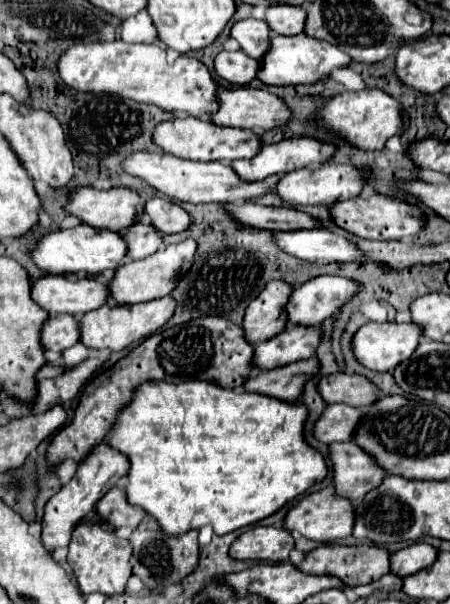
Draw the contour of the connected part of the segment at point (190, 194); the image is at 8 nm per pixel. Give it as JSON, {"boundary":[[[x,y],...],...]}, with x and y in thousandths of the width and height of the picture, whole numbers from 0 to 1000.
{"boundary":[[[302,250],[284,257],[284,263],[276,263],[276,283],[293,293],[320,296],[333,310],[373,323],[378,329],[391,329],[400,336],[431,336],[431,339],[440,336],[529,336],[533,339],[560,326],[604,320],[613,310],[613,300],[622,296],[618,290],[604,290],[587,300],[547,303],[520,286],[516,276],[502,276],[484,267],[444,270],[444,267],[413,267],[382,257],[329,253],[329,250]]]}

